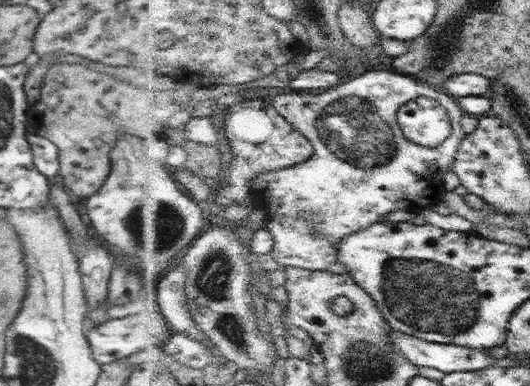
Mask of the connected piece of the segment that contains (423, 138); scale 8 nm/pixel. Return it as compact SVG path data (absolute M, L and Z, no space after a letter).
M430 97L407 102L398 115L406 138L417 144L438 148L452 136L454 130L447 107Z

